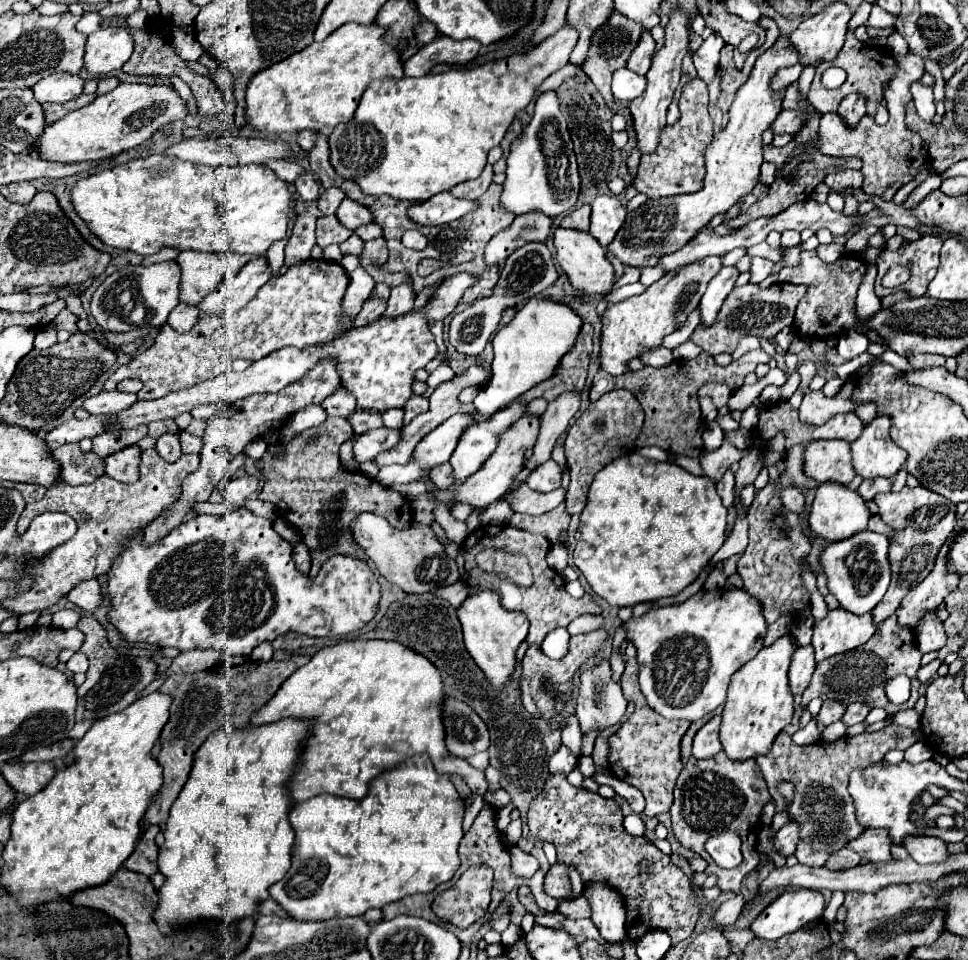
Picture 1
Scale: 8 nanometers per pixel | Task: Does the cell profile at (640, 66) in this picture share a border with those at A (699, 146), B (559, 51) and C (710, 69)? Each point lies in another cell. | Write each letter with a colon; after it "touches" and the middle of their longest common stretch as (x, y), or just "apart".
A: apart
B: apart
C: apart

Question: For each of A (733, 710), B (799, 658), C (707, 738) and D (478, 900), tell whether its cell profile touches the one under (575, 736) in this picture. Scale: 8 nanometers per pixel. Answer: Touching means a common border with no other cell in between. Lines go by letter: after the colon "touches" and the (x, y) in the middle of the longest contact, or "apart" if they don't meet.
A: apart
B: apart
C: apart
D: apart

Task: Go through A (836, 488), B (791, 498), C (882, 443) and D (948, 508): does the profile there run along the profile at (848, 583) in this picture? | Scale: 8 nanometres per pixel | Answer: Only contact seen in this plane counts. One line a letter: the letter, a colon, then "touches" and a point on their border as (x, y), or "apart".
A: touches (847, 537)
B: apart
C: apart
D: touches (891, 576)

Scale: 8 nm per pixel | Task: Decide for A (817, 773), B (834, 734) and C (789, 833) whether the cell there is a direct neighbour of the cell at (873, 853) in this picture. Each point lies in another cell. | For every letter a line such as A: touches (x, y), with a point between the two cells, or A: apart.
A: touches (853, 838)
B: apart
C: apart

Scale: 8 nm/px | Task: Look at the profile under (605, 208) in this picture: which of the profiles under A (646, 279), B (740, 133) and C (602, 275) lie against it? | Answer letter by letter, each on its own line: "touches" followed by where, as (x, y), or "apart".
A: apart
B: touches (618, 231)
C: touches (596, 239)

